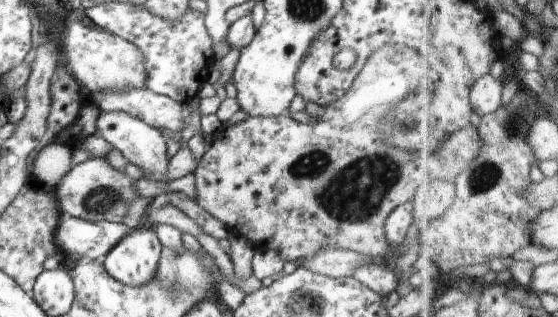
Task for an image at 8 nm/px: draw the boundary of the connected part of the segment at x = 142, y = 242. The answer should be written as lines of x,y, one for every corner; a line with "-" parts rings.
136,227
107,253
103,266
116,281
143,286
157,275
161,246
156,231

